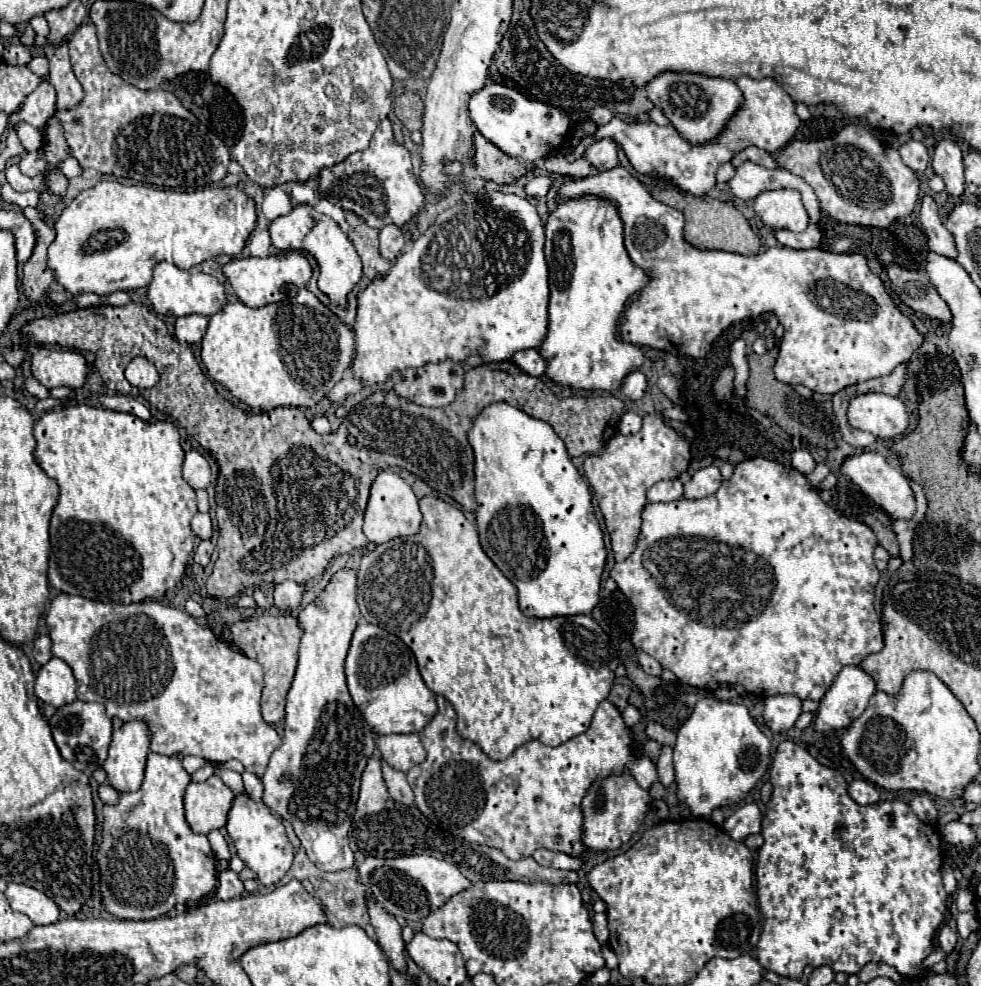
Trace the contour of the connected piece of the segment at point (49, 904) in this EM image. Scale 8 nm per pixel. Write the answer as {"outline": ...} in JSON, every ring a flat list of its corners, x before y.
{"outline":[[9,884,5,896,9,906,17,912,27,914,33,924,53,924,59,920,57,904,49,896,31,886]]}

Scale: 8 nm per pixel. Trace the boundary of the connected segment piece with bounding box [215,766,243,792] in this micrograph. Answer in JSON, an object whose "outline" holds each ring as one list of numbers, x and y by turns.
{"outline":[[219,766,217,768,217,772,215,772,231,790,235,790,235,792,243,792,243,782,241,782,241,776,237,774,237,772,233,772,233,770,225,770,225,766]]}

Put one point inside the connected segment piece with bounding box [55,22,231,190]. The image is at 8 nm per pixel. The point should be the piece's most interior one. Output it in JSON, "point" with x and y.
{"point":[176,150]}

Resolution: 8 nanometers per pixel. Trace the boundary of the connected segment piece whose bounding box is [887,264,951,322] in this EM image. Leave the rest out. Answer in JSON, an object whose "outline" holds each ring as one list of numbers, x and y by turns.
{"outline":[[893,264,887,268,887,276,901,302,907,304,911,310,923,312,941,322,951,322,949,306,945,306,945,300,937,294,935,286,929,282,925,272,905,270]]}

